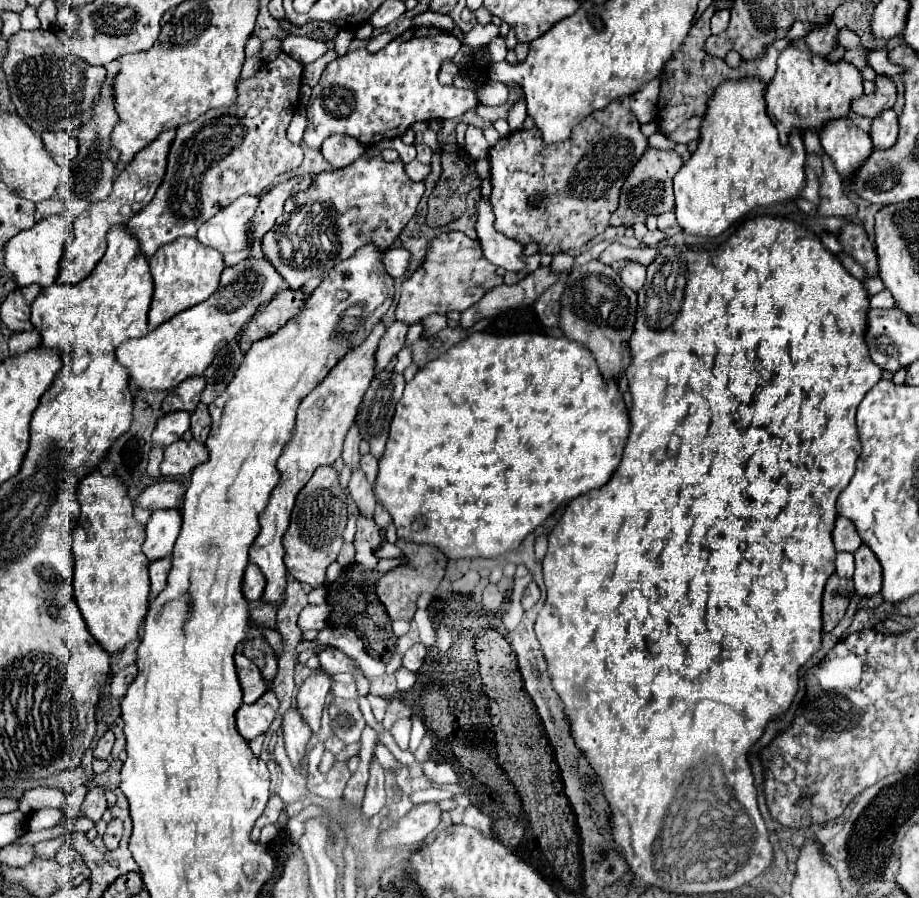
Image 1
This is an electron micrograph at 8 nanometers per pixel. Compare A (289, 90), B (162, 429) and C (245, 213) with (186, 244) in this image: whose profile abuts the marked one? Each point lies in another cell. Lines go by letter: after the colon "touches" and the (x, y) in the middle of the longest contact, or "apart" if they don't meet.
A: touches (170, 242)
B: apart
C: touches (208, 245)

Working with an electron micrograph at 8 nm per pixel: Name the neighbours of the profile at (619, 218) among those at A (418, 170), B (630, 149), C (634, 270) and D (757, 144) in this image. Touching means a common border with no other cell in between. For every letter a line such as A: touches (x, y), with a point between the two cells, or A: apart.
A: apart
B: touches (623, 185)
C: apart
D: touches (673, 187)

